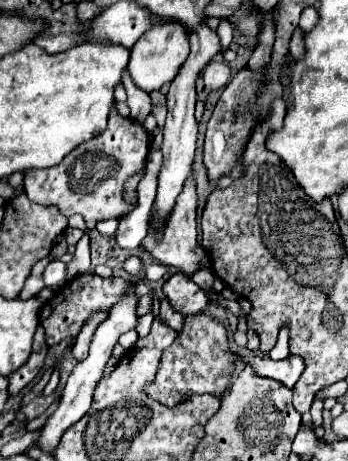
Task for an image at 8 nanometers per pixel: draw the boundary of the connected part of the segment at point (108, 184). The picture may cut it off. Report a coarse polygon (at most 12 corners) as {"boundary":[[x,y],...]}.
{"boundary":[[112,107],[108,129],[50,169],[24,171],[30,201],[94,229],[132,209],[148,131]]}

